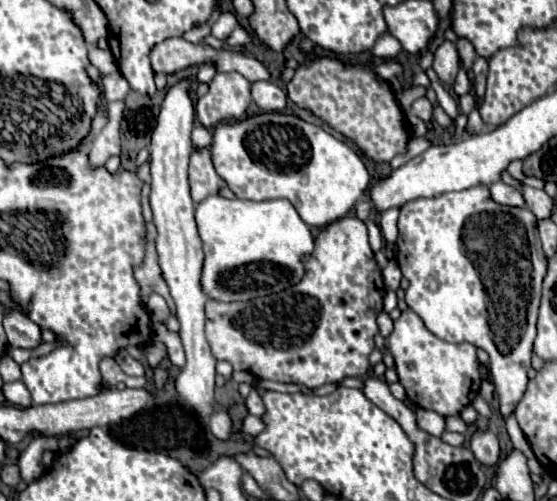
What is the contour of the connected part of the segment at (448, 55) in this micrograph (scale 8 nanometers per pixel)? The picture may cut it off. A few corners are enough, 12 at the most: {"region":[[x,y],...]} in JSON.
{"region":[[444,40],[434,52],[434,72],[452,86],[460,70],[456,44]]}

